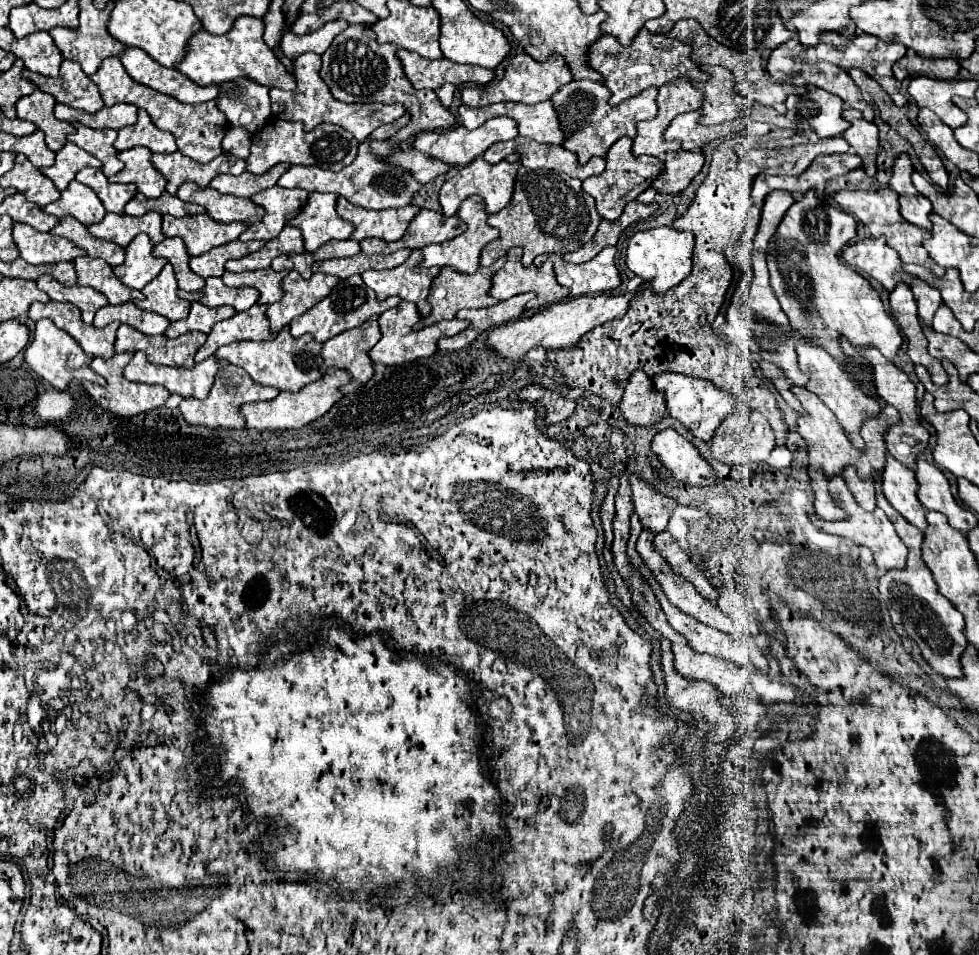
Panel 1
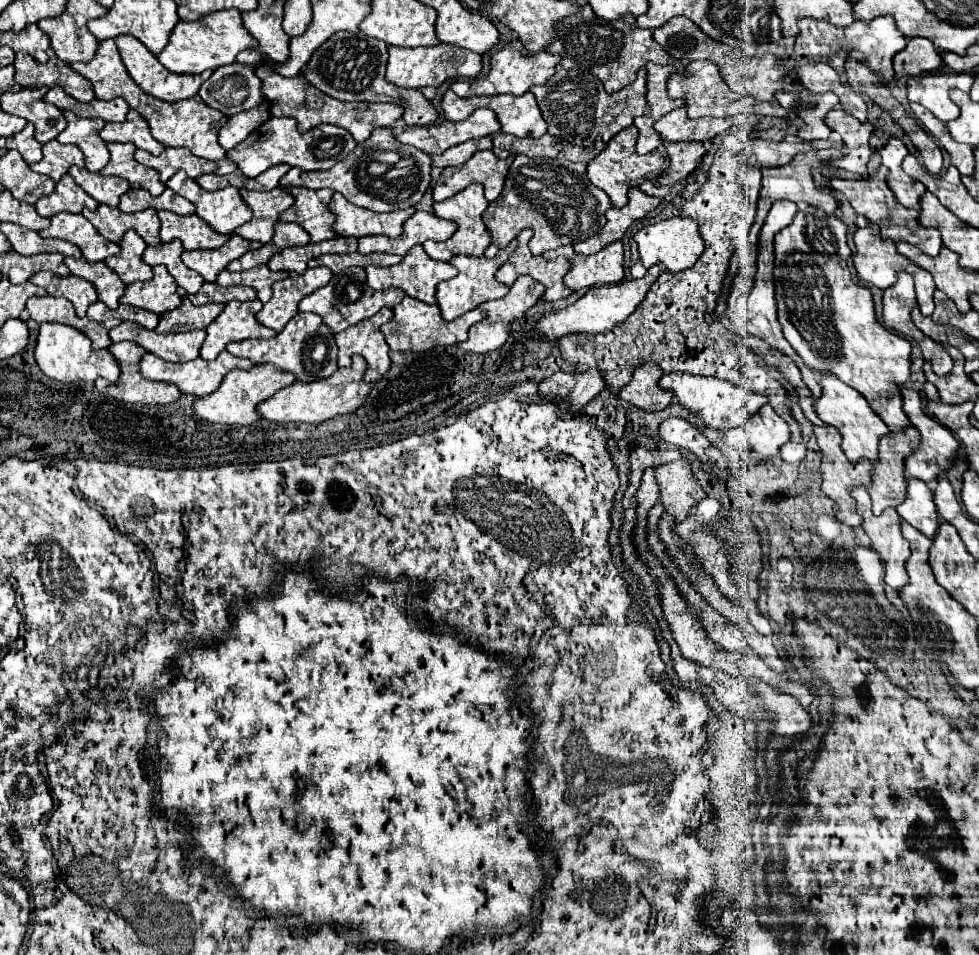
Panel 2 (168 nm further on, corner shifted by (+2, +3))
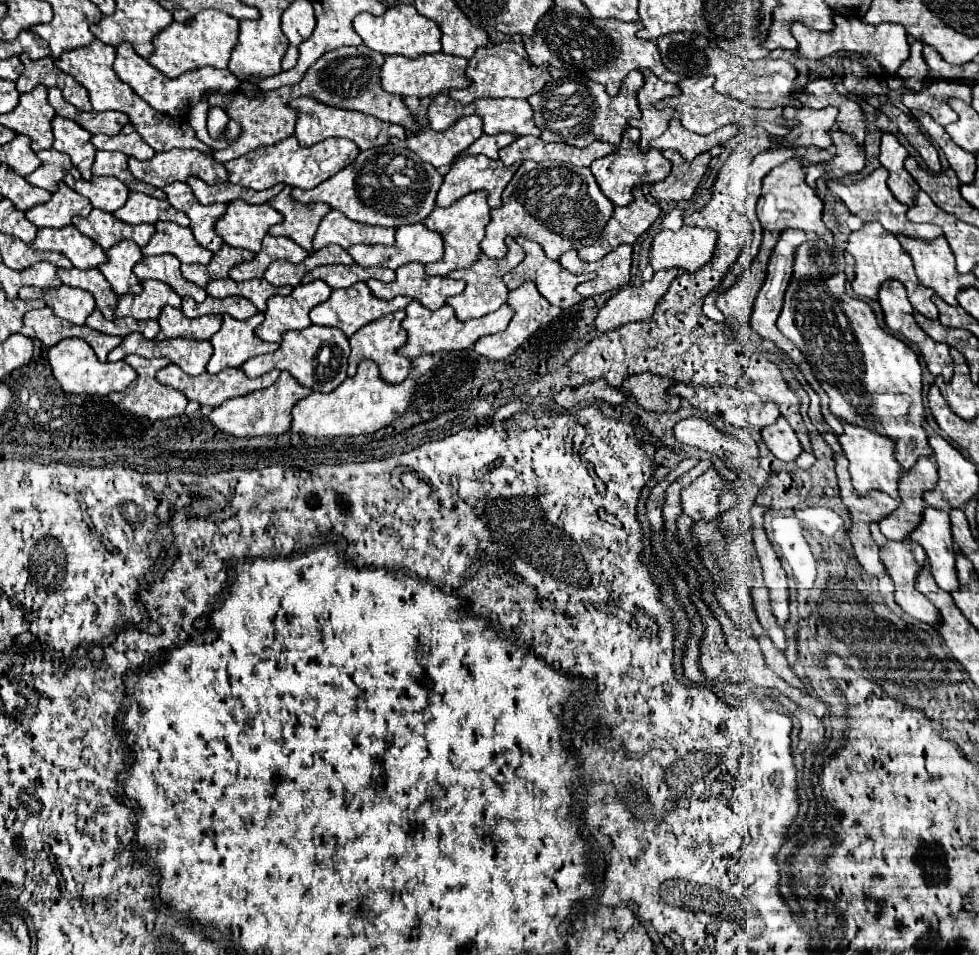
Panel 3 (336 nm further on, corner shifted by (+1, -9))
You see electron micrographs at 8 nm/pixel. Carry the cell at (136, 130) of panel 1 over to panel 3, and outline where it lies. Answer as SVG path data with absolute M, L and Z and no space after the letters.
M125 124L123 130L117 136L107 134L95 134L91 138L91 144L97 150L109 150L109 152L123 152L127 156L133 156L137 160L151 160L155 150L143 142L143 138L135 132L131 124Z

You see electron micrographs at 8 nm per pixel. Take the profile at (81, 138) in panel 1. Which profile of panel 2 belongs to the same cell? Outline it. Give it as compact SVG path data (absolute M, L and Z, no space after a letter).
M66 110L64 118L68 120L68 126L64 132L58 134L58 142L62 144L76 144L86 158L86 168L90 172L100 172L106 162L110 160L110 152L106 148L106 142L98 136L98 132L104 126L104 120L100 118L78 118L74 112Z

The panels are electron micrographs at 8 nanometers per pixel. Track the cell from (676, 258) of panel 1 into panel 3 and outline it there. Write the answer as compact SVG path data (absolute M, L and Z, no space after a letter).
M681 226L681 230L661 230L651 246L651 266L653 270L683 268L695 272L705 266L715 248L715 232L711 228Z

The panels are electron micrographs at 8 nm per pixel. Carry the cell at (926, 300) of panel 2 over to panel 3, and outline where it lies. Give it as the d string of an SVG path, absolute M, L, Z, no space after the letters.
M863 224L861 230L857 232L851 232L849 236L849 242L847 242L847 252L855 258L855 280L851 282L853 286L853 292L863 296L863 298L877 298L877 292L879 292L879 286L885 282L885 280L899 280L905 284L907 292L909 292L909 302L911 306L921 312L925 318L929 320L935 320L937 318L937 308L935 304L931 302L931 296L933 296L933 290L919 284L917 276L915 276L915 270L913 270L913 262L911 262L911 256L901 248L899 240L895 238L895 234L883 230L879 224Z

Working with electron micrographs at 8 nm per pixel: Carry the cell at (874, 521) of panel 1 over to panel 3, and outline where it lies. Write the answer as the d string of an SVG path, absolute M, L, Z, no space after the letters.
M871 524L871 534L873 534L875 542L879 544L881 560L883 560L883 564L887 566L887 572L889 572L891 580L895 582L895 602L897 602L909 616L913 616L915 620L925 622L925 624L937 628L939 622L941 622L941 618L939 618L939 610L931 604L931 600L929 600L925 594L921 594L921 592L915 588L917 570L923 568L923 566L927 566L925 550L923 550L919 544L911 542L911 540L905 540L905 542L891 542L891 540L883 538L883 534L881 534L881 530L879 530L877 524Z

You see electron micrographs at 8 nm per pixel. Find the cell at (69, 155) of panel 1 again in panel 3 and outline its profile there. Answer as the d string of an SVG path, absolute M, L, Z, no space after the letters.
M49 148L49 150L37 152L37 158L41 160L41 166L35 172L27 174L27 178L25 178L33 186L39 186L39 188L45 188L49 192L55 192L57 182L63 180L65 174L71 174L73 178L81 178L79 170L71 164L67 154L63 154L63 152L57 152L53 148Z

